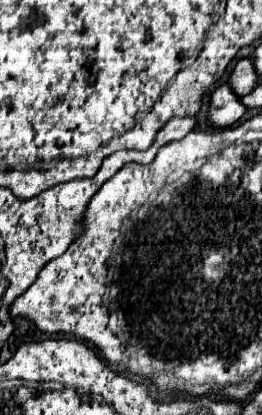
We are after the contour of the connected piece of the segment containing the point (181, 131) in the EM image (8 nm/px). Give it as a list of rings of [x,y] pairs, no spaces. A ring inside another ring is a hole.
[[[175,117],[175,119],[167,121],[167,125],[163,125],[163,129],[161,129],[161,131],[157,133],[157,137],[155,137],[153,155],[155,155],[155,151],[159,151],[163,145],[185,137],[193,127],[195,127],[195,119],[193,119],[193,117]]]

